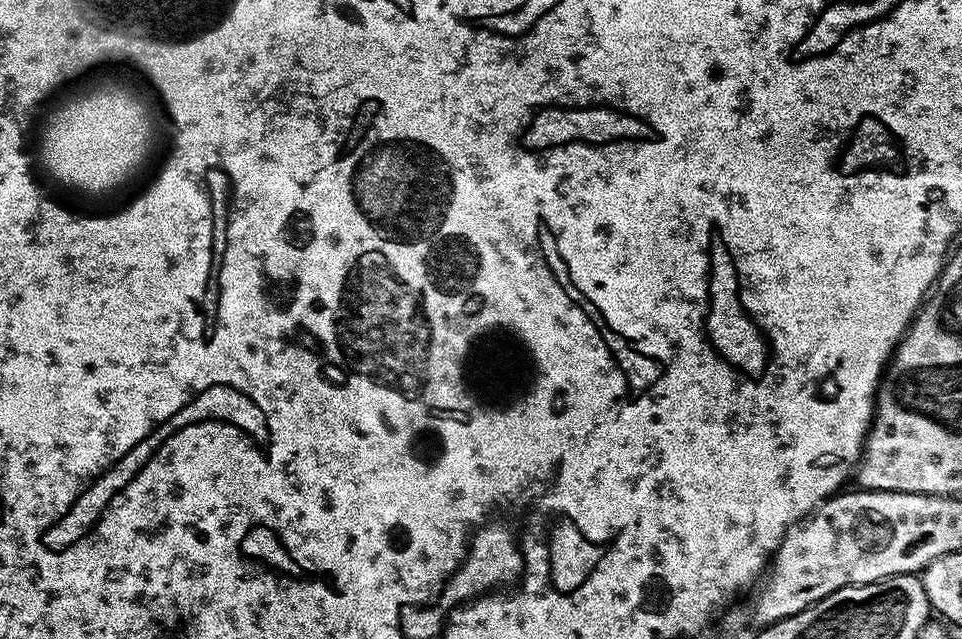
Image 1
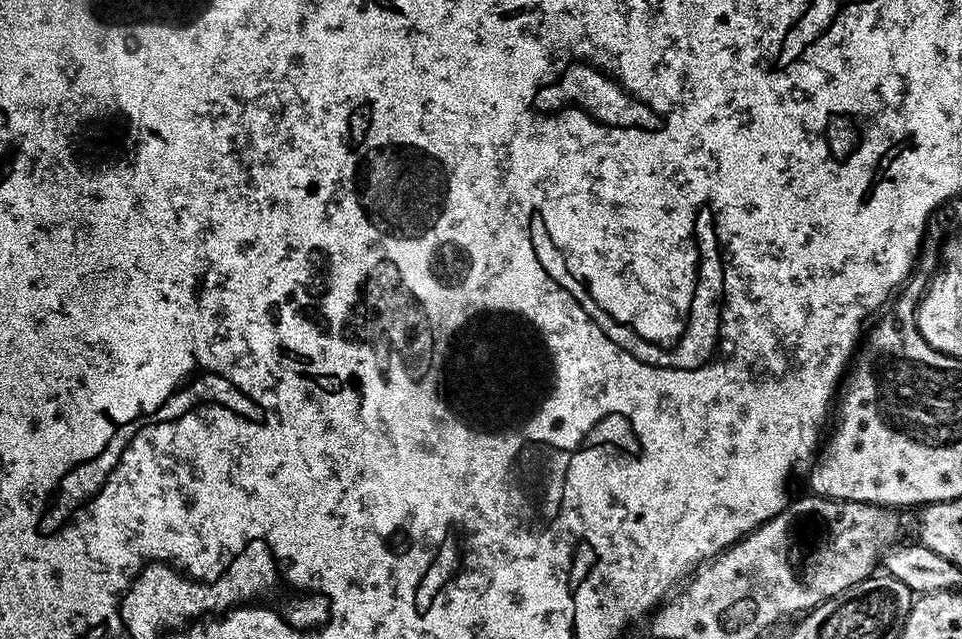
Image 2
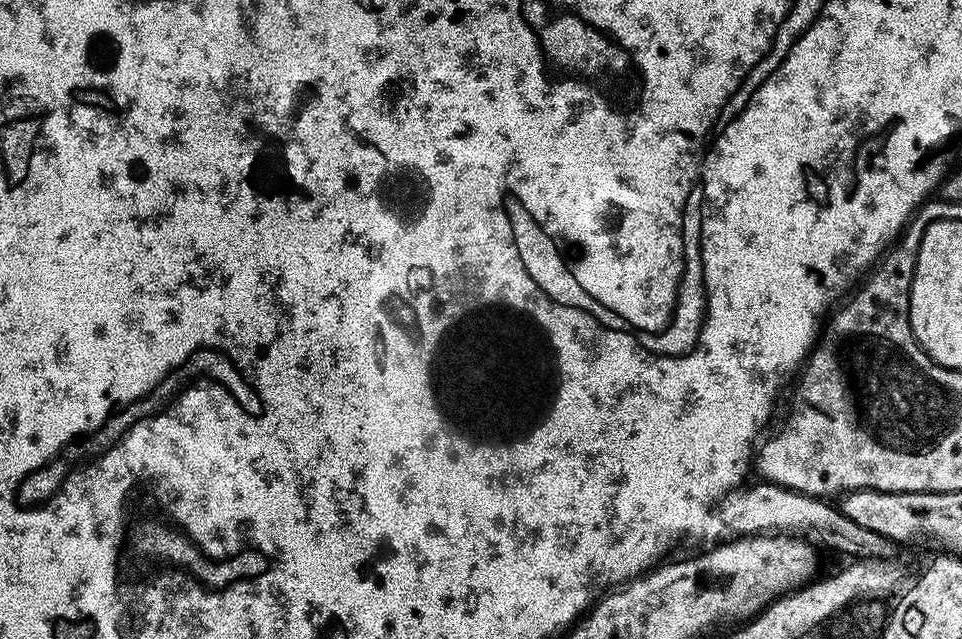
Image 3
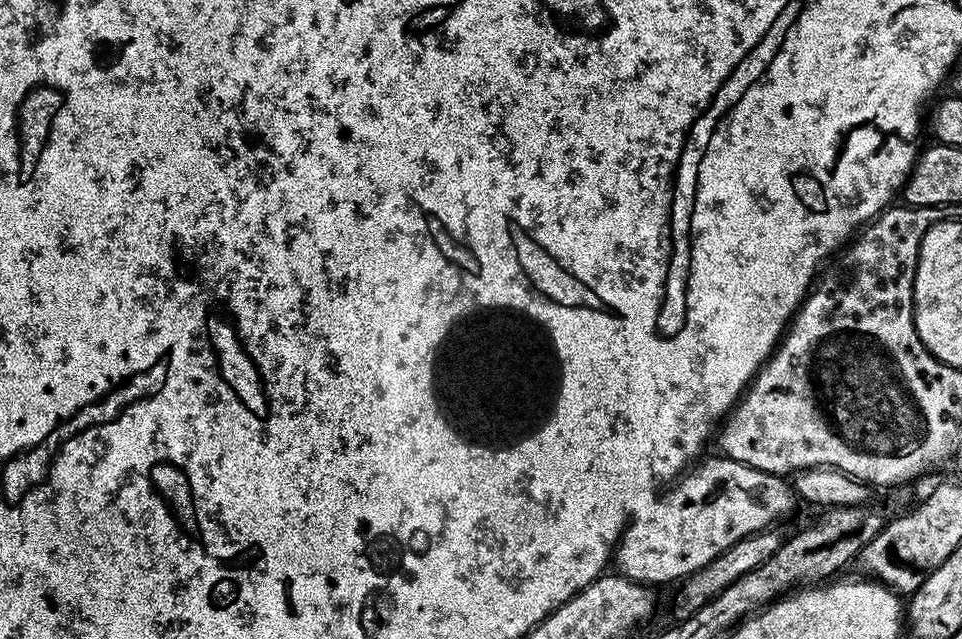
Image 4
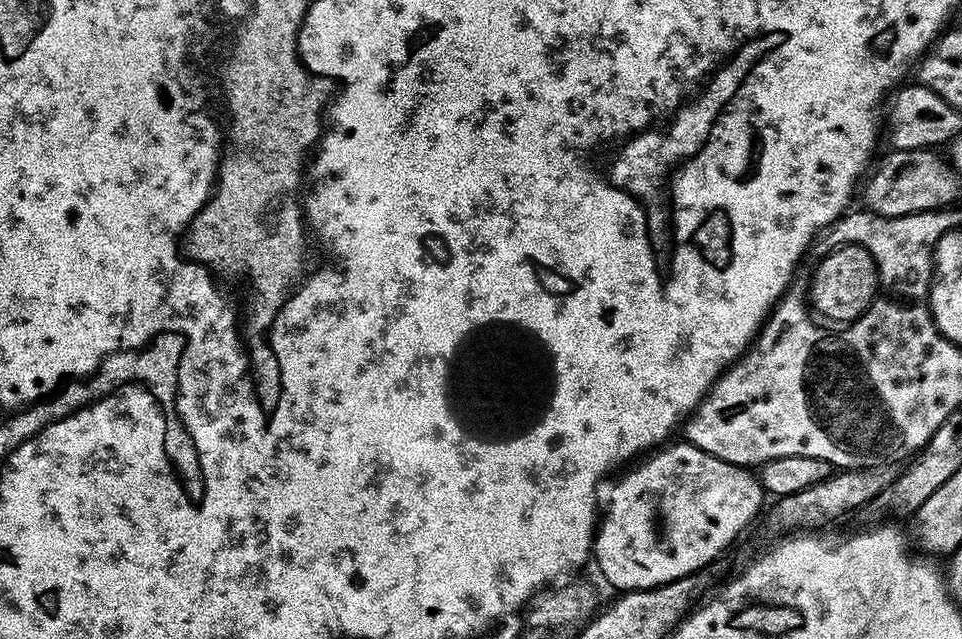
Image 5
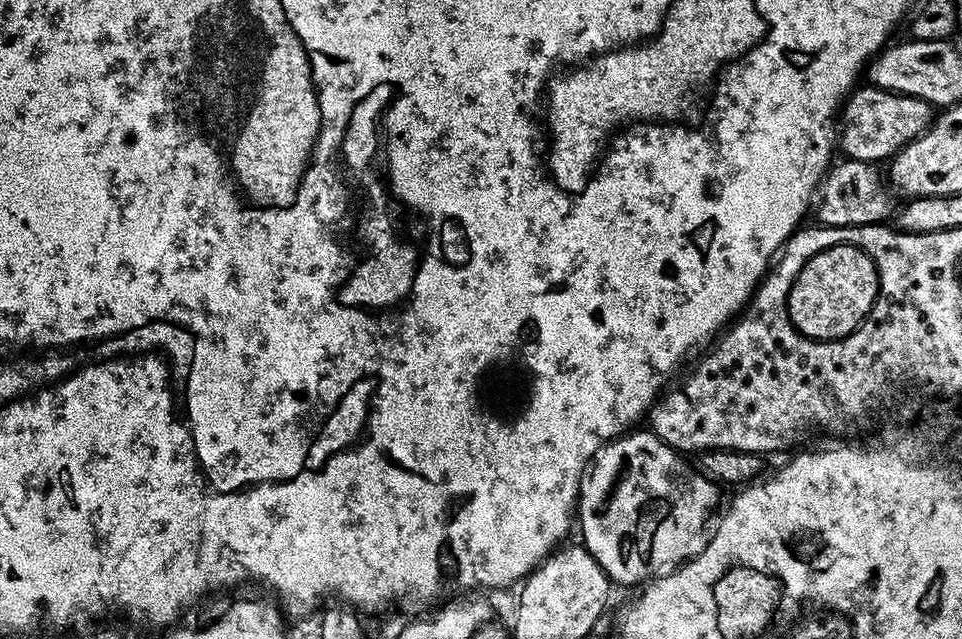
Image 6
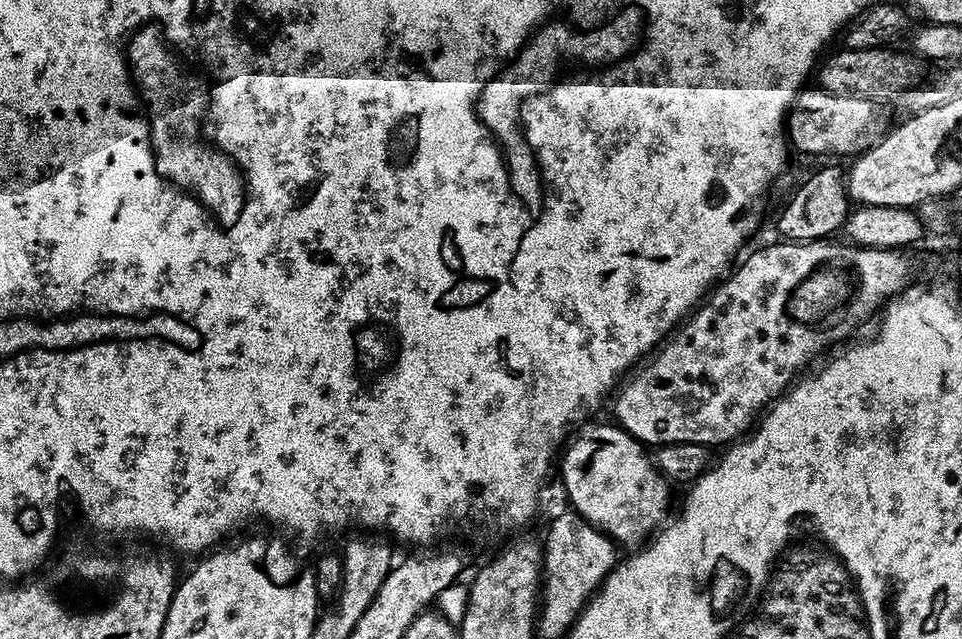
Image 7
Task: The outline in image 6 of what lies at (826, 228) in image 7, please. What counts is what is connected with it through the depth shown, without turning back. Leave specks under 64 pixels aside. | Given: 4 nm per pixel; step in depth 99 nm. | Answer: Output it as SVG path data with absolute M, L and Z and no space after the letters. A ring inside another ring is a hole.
M844 158L841 161L841 164L836 162L829 167L822 181L822 187L818 192L818 203L814 208L814 216L816 212L817 218L820 219L817 221L826 228L853 228L863 224L885 223L894 212L893 193L886 183L885 173L883 176L876 169L879 167L870 160Z

